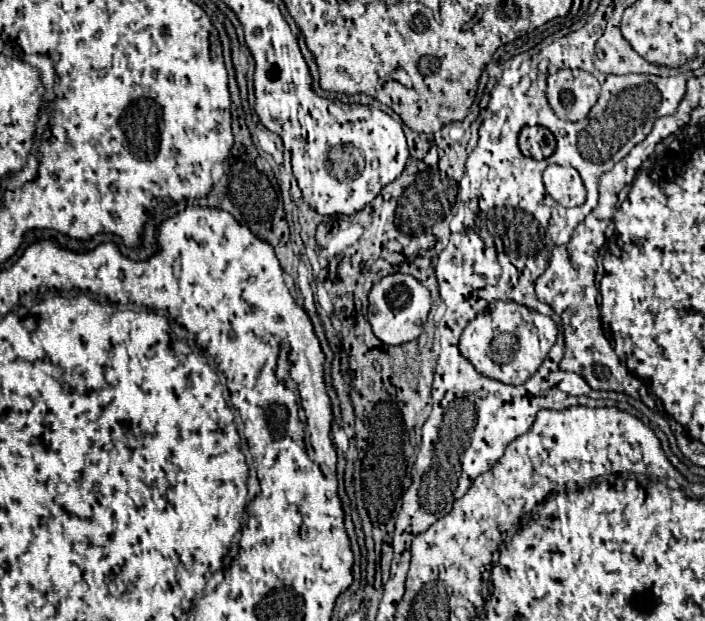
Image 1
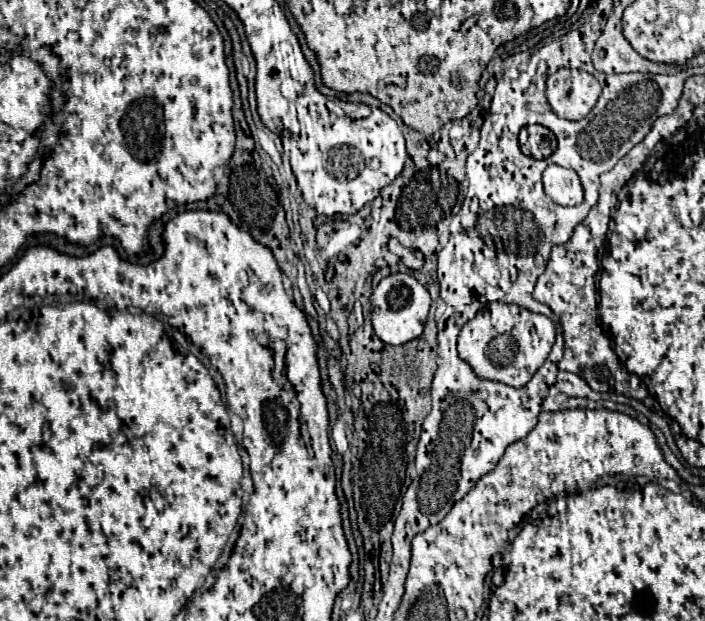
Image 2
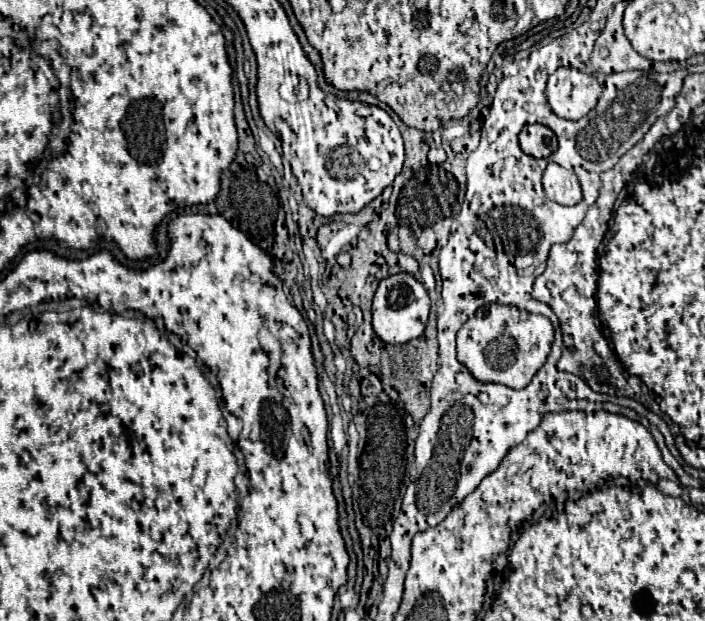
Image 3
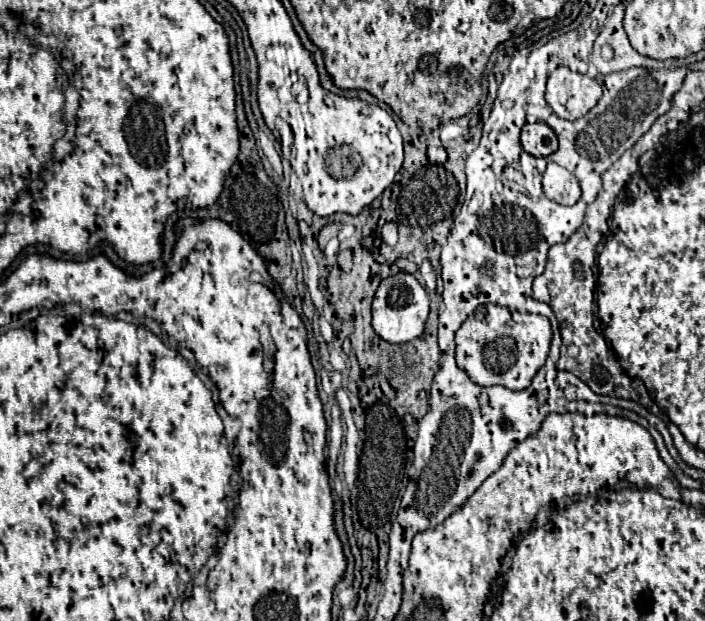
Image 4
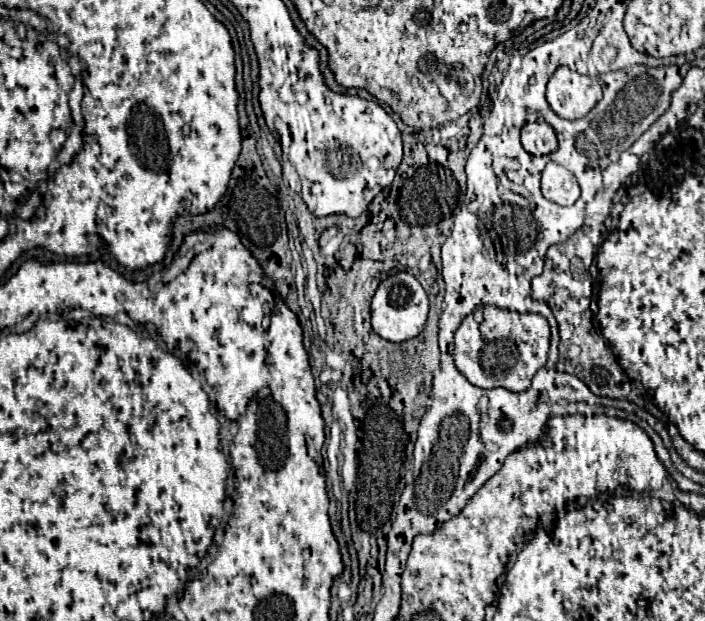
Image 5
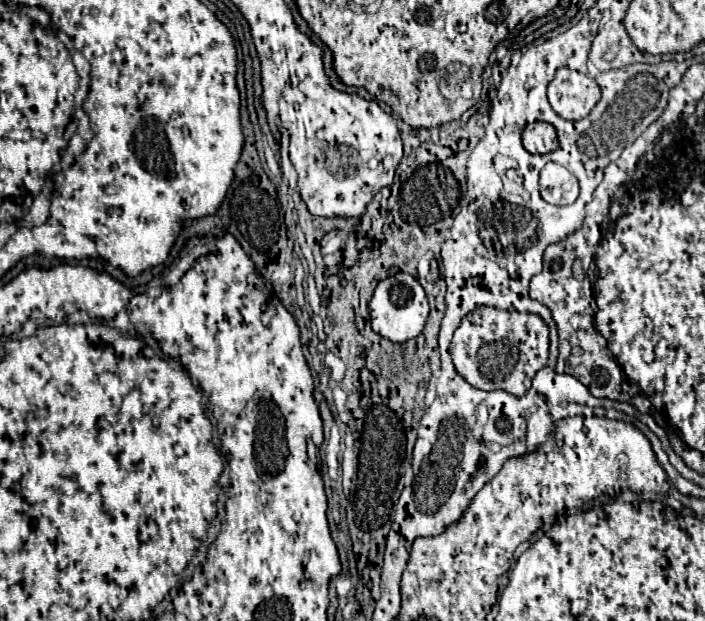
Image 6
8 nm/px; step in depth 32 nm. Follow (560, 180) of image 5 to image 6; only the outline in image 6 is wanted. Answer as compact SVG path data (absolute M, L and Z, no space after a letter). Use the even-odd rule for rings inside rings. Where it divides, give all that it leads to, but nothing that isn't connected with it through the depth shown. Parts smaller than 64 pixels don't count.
M548 162L540 172L540 194L550 204L568 206L580 194L578 180L564 166Z

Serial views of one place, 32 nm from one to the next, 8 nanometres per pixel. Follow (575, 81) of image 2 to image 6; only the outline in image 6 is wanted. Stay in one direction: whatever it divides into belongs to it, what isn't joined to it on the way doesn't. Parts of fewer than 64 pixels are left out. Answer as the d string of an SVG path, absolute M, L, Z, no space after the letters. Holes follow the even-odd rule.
M558 68L548 84L548 100L558 116L566 120L580 120L588 116L600 100L600 86L586 74L570 68Z

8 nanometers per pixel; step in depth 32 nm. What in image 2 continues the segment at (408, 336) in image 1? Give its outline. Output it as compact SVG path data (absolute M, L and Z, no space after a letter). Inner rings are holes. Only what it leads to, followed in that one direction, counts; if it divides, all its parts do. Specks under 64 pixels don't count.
M390 274L380 280L380 284L372 290L372 328L376 336L386 344L406 344L418 338L424 330L424 322L430 310L430 294L428 290L410 274Z

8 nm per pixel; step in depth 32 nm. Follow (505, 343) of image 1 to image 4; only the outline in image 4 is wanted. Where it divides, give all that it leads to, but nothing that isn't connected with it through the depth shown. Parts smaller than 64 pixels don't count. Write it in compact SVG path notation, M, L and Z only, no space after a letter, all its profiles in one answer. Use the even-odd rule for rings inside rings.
M488 304L478 308L456 332L456 362L480 386L502 384L510 390L530 386L536 370L548 358L552 326L546 316Z

